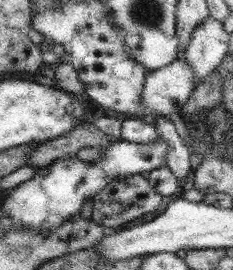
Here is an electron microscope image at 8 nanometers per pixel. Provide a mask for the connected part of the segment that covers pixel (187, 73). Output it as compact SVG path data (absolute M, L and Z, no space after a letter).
M179 57L155 73L147 73L147 83L141 95L146 115L133 114L130 117L149 120L150 116L160 113L169 118L171 113L181 111L195 86L193 70L183 57Z

